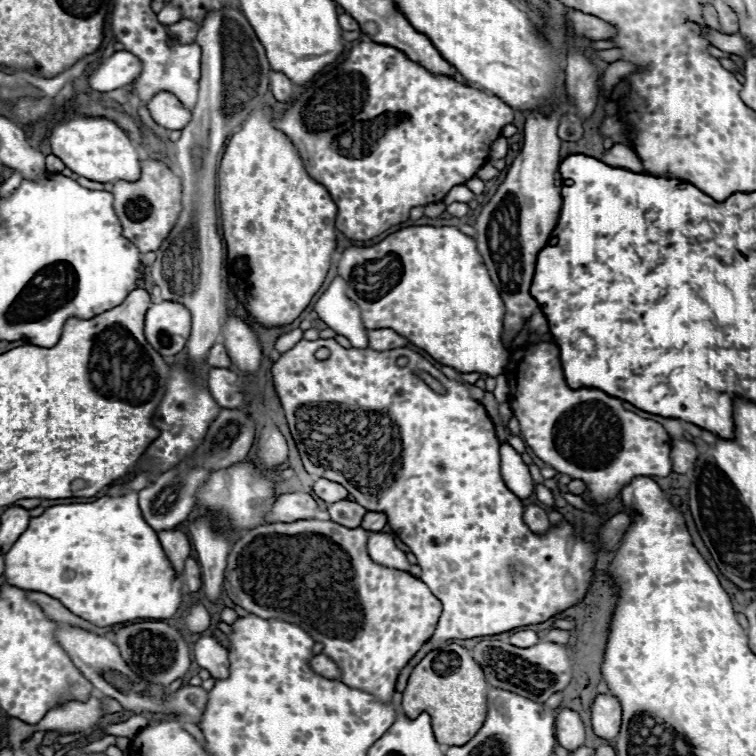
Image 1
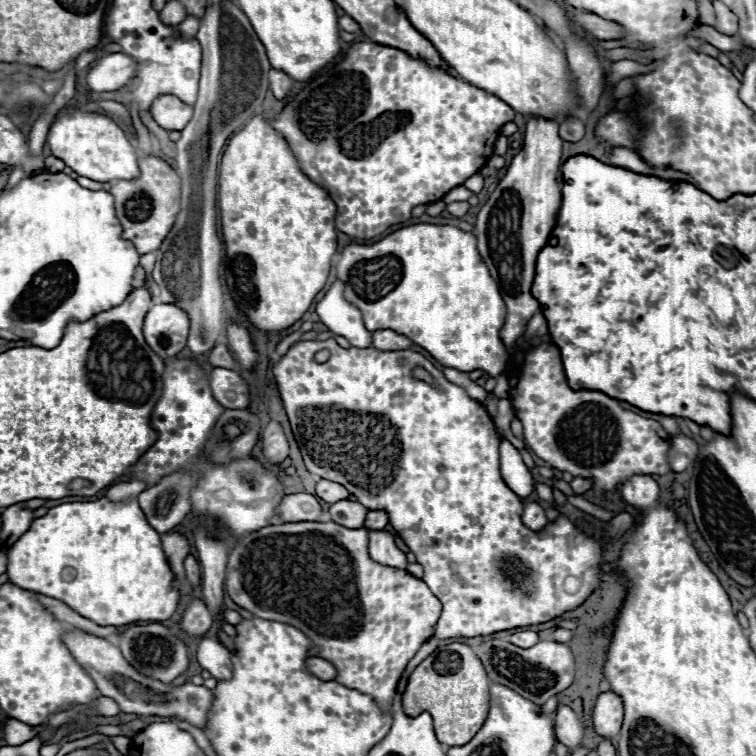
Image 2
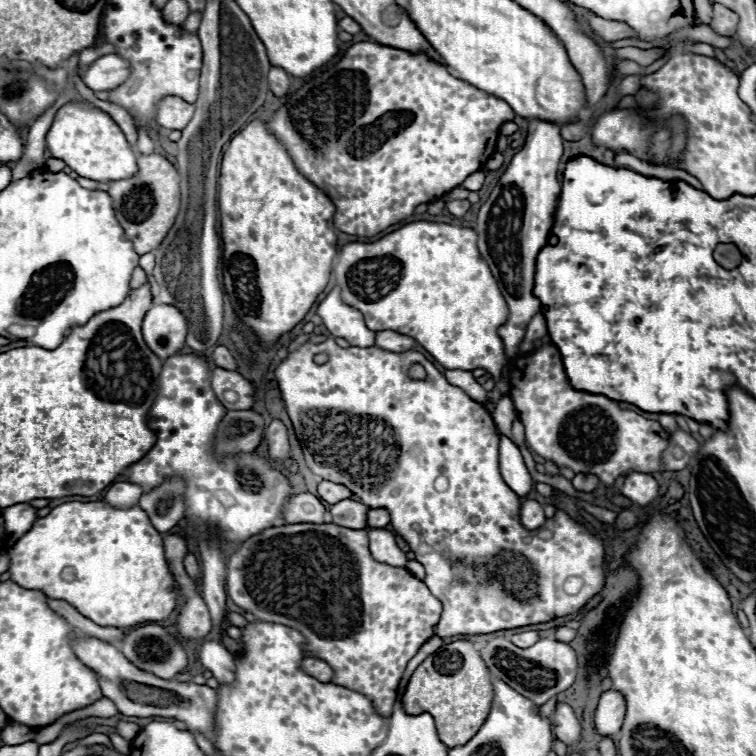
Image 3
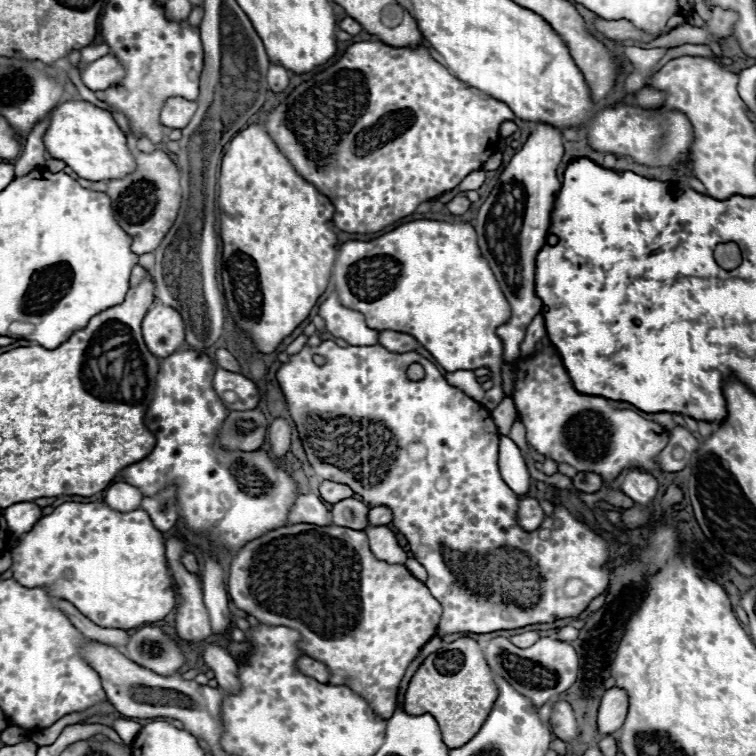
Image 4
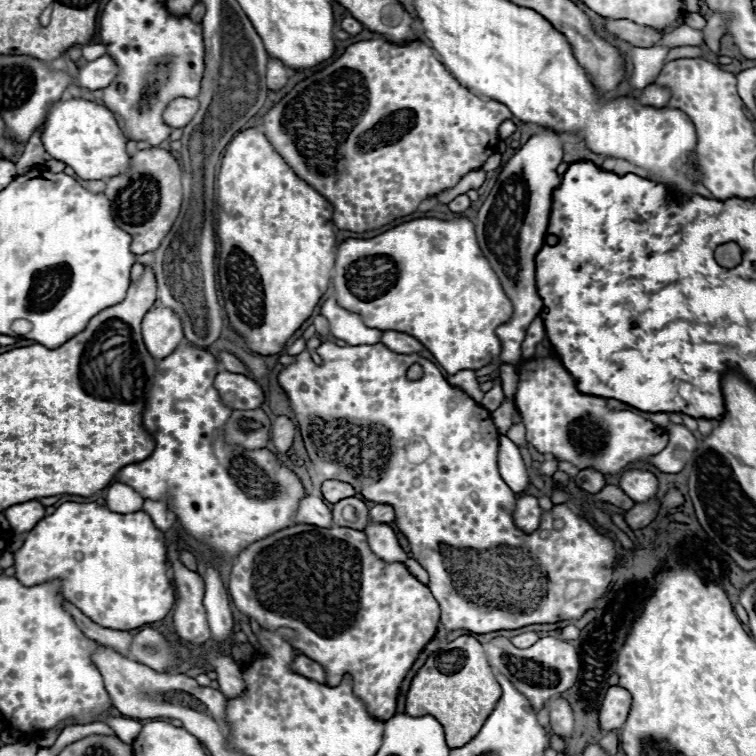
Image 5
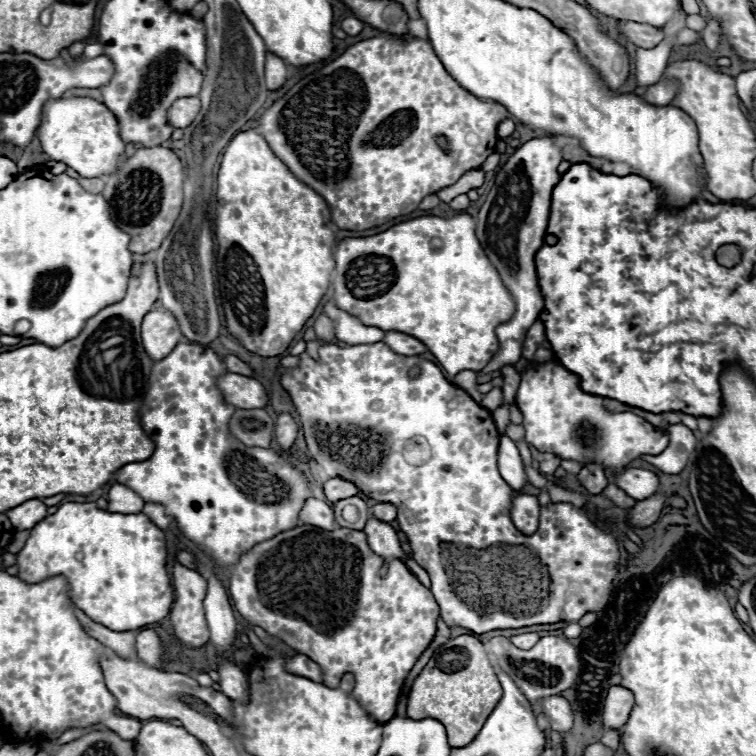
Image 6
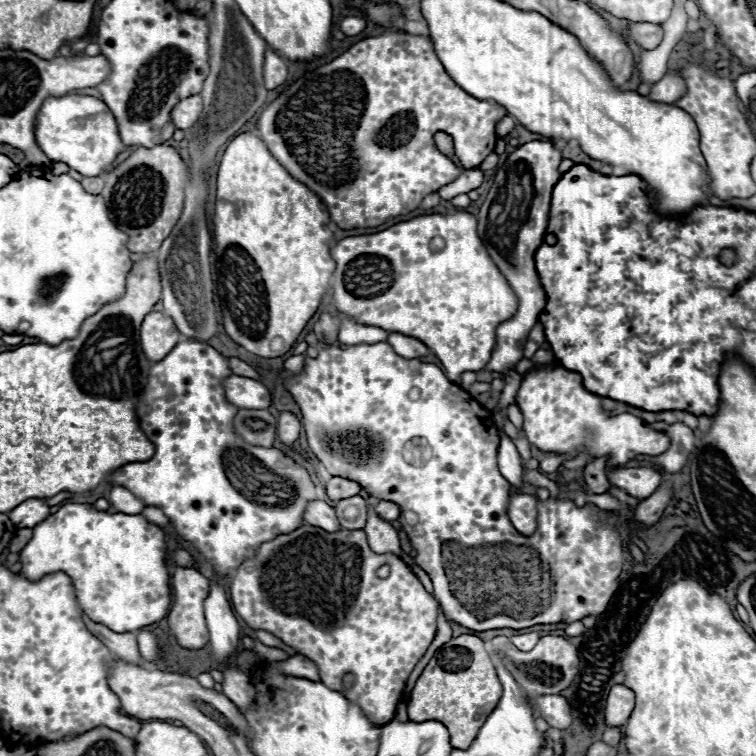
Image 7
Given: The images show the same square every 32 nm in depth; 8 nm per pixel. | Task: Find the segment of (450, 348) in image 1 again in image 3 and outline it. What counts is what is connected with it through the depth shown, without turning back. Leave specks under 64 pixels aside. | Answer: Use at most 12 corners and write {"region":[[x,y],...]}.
{"region":[[406,224],[334,266],[370,330],[446,370],[506,366],[476,232]]}

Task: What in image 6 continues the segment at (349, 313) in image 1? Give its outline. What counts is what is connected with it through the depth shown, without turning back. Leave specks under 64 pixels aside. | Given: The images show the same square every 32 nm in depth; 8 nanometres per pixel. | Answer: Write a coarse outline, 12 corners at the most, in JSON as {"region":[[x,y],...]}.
{"region":[[324,304],[324,314],[334,322],[338,340],[376,344],[384,330],[364,326],[356,316]]}

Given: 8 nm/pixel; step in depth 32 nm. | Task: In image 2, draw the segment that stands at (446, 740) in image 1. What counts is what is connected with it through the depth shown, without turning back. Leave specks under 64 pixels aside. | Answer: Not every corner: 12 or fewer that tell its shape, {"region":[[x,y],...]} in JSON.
{"region":[[466,644],[438,648],[410,674],[408,716],[464,746],[484,724],[490,682]]}

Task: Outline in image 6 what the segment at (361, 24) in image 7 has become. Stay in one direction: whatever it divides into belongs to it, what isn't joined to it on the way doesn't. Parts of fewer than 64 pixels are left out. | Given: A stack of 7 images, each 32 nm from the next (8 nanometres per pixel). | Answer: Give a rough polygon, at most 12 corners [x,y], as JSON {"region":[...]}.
{"region":[[358,18],[342,20],[342,30],[350,36],[360,34],[364,22]]}

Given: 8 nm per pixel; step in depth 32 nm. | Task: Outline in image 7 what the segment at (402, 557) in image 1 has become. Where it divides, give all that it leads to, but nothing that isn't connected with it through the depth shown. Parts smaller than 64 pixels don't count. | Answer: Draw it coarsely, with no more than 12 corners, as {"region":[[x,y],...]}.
{"region":[[372,506],[364,532],[376,554],[402,556],[396,528]]}

